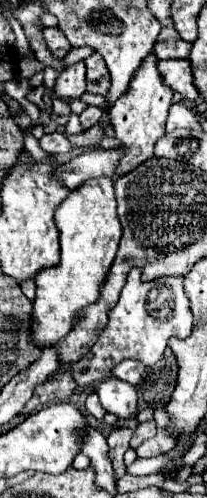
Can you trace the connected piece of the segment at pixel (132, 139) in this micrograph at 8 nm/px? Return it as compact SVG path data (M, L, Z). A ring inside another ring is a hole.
M153 53L143 61L141 69L135 73L131 83L133 85L129 87L129 91L119 101L115 101L109 109L109 119L115 131L115 139L119 141L119 149L123 149L121 161L115 169L115 179L123 177L143 161L153 157L153 147L157 139L165 135L165 119L173 99L173 91L161 81L161 75L157 73L157 57Z

